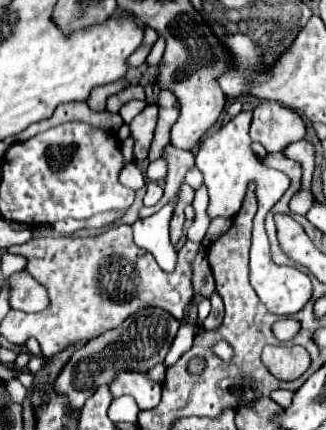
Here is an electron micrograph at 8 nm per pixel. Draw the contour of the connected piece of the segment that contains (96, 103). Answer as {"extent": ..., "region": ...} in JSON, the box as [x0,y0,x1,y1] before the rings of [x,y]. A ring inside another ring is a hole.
{"extent":[86,81,124,111],"region":[[[114,81],[114,83],[108,83],[108,85],[96,87],[96,91],[90,95],[90,99],[86,103],[92,111],[104,111],[106,109],[106,99],[110,95],[122,91],[122,89],[124,89],[124,81]]]}

